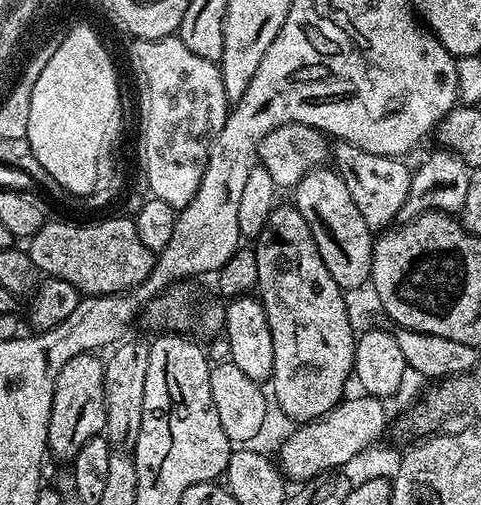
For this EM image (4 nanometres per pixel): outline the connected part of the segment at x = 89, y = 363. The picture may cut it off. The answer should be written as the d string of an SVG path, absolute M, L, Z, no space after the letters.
M84 353L65 361L53 385L53 409L47 426L47 450L59 459L74 461L85 441L105 432L104 360L95 353Z

